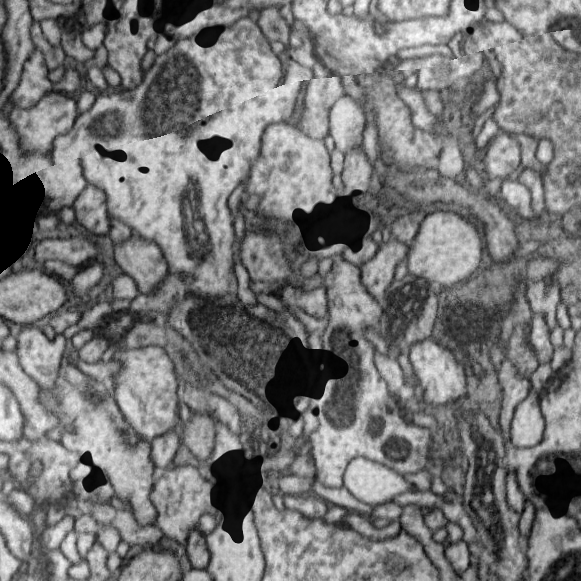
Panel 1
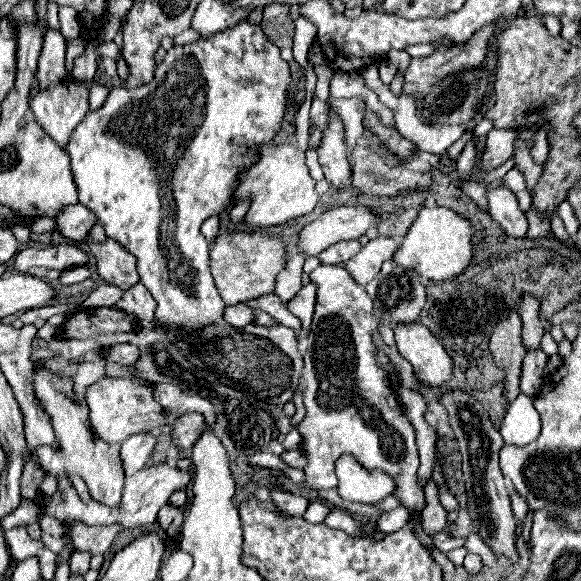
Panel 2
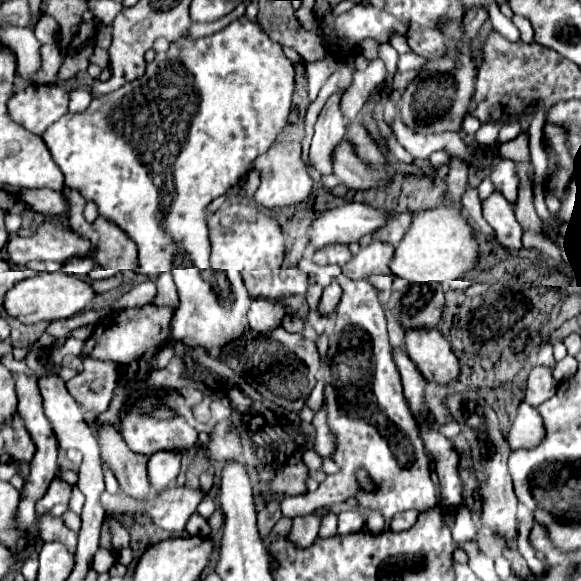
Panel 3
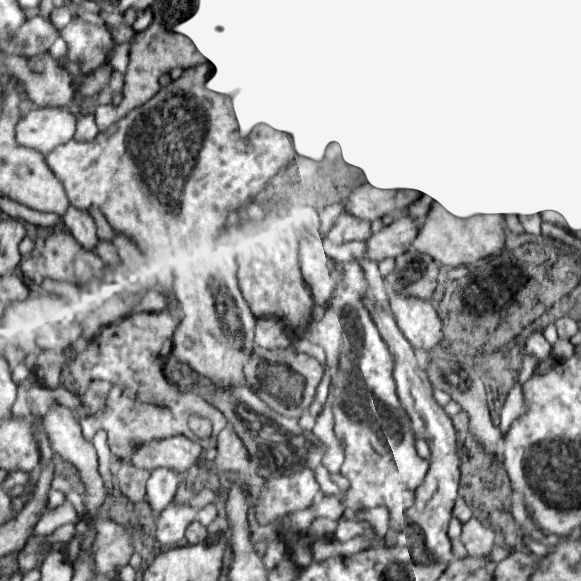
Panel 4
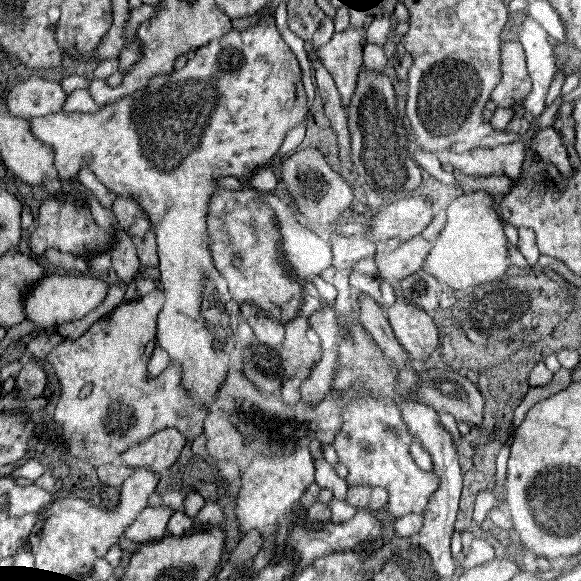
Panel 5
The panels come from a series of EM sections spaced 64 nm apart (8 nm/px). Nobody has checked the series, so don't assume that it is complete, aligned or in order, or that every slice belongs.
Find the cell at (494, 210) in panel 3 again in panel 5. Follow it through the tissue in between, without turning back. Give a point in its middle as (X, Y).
(528, 240)

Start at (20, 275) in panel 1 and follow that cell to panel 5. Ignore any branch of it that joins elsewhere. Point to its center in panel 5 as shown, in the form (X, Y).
(59, 298)

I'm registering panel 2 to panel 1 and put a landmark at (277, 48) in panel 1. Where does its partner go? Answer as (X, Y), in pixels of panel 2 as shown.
(280, 52)

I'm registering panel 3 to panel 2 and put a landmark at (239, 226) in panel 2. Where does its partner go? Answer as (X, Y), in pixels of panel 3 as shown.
(239, 211)

